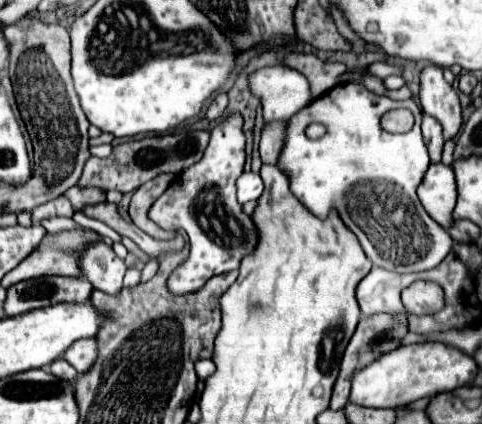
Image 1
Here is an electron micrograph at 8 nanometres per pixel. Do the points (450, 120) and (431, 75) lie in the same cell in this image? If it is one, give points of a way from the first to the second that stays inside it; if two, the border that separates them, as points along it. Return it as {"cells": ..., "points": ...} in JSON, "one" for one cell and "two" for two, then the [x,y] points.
{"cells":"one","points":[[441,111],[437,78]]}

